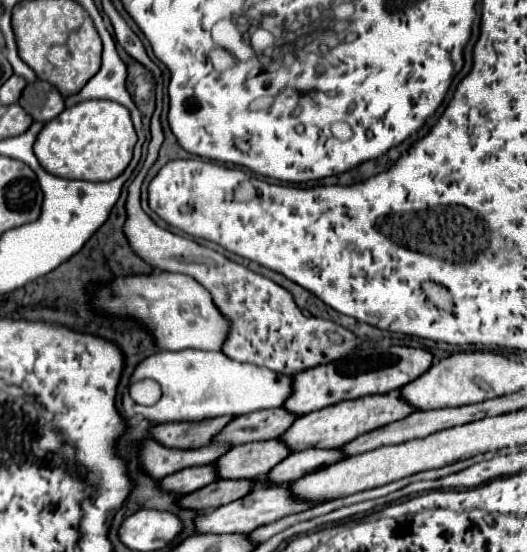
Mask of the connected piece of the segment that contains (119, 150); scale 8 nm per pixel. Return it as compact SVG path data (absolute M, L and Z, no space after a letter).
M93 99L81 101L49 121L35 141L35 155L43 169L57 177L79 181L111 181L127 169L135 143L137 135L127 107L115 101Z

